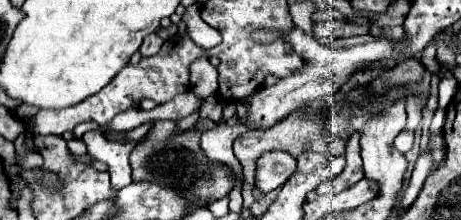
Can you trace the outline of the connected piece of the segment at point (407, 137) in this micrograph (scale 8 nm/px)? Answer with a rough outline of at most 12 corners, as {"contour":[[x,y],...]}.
{"contour":[[402,131],[394,139],[394,149],[400,153],[412,147],[414,133]]}

